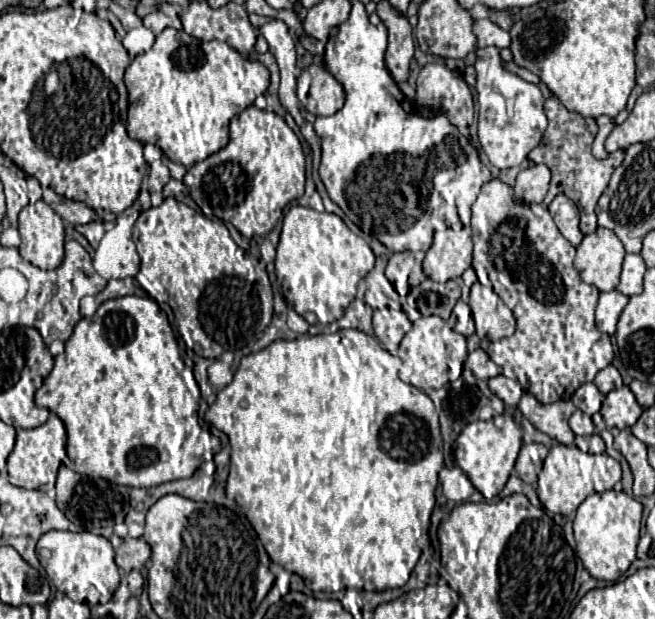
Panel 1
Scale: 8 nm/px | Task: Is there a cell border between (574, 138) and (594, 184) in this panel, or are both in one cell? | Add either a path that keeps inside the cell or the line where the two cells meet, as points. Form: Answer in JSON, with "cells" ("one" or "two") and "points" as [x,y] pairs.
{"cells":"one","points":[[584,161]]}

